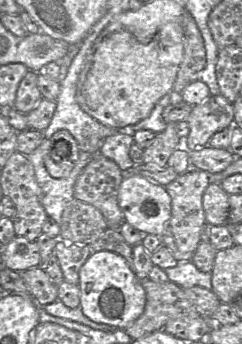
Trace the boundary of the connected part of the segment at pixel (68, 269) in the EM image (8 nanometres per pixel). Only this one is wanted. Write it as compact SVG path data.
M58 240L54 253L58 259L64 281L78 284L80 268L92 253L90 246Z

